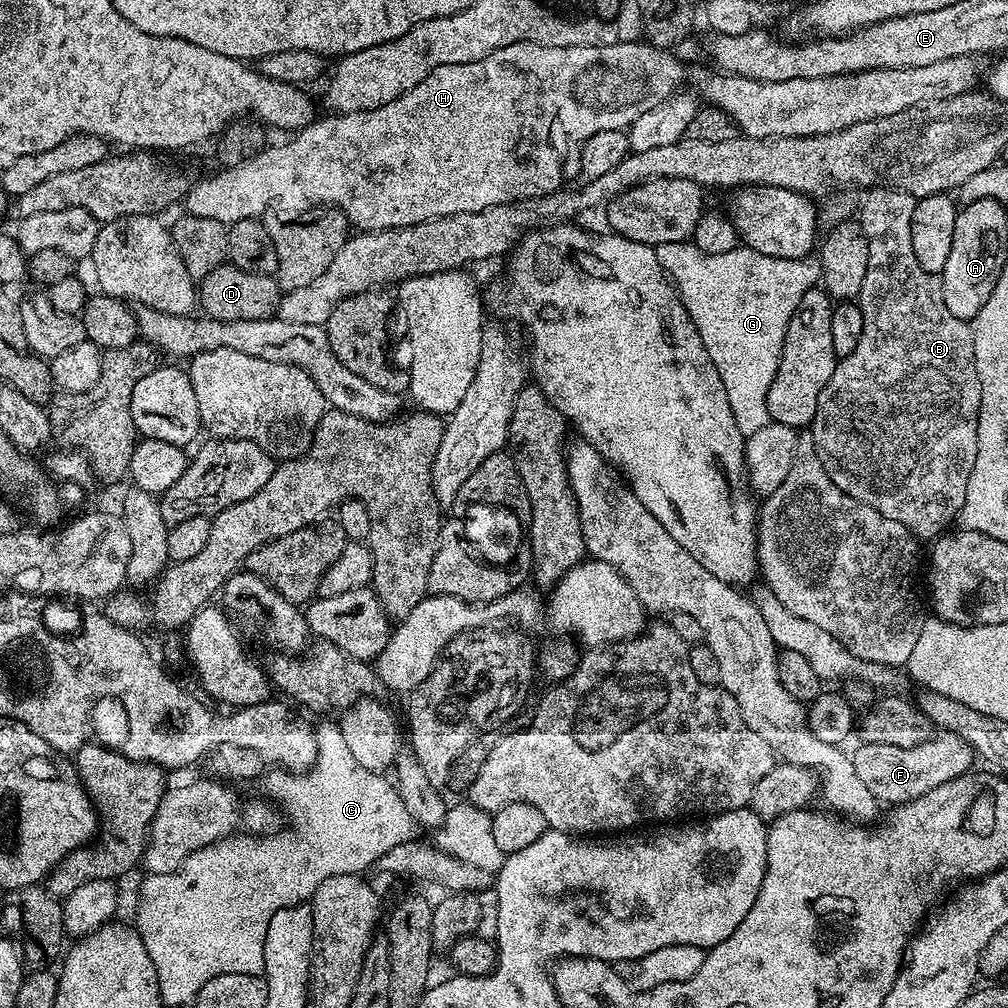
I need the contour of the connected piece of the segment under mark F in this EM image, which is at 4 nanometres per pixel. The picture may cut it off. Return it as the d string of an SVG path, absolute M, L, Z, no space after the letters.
M937 731L930 739L919 746L900 748L898 746L883 746L882 743L866 743L856 746L856 752L851 753L854 762L854 770L857 771L858 778L864 783L866 790L870 791L879 803L888 803L888 806L904 804L906 801L913 801L920 798L922 794L929 793L936 789L943 782L952 781L956 777L963 776L971 771L972 762L976 760L972 747L953 732Z

